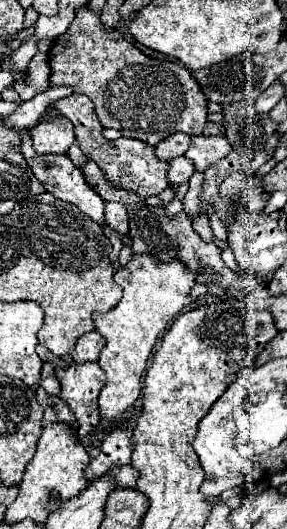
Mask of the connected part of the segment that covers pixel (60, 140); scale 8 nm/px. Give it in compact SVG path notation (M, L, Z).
M57 115L53 119L41 117L33 127L31 127L31 137L33 137L33 147L37 153L67 153L75 139L75 131L71 127L71 121L63 115Z

